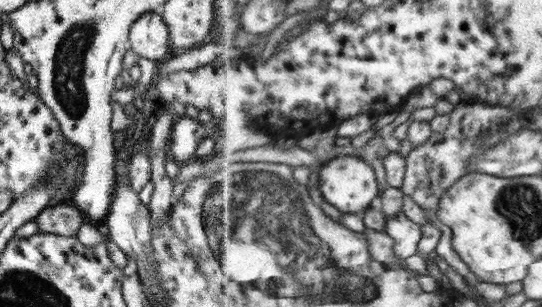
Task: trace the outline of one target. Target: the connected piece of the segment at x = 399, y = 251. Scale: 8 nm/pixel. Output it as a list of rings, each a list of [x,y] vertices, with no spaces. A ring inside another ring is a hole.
[[[403,212],[388,218],[386,232],[394,238],[394,253],[397,257],[407,260],[419,253],[423,229],[418,223],[410,221]]]

